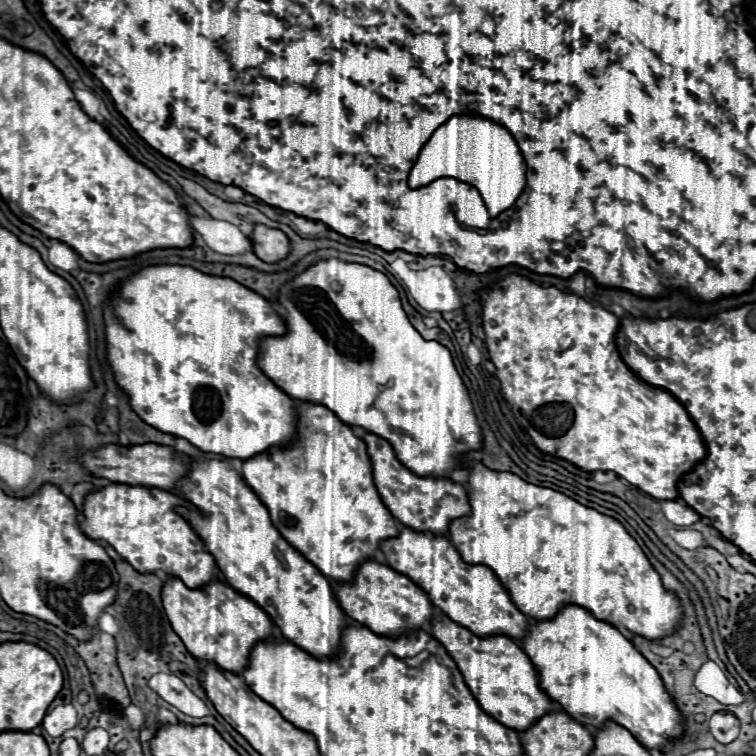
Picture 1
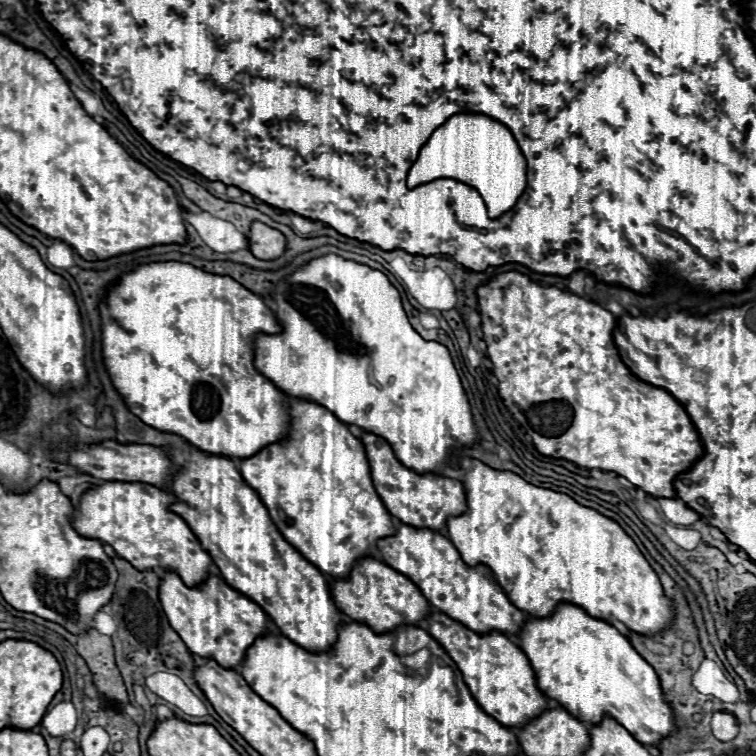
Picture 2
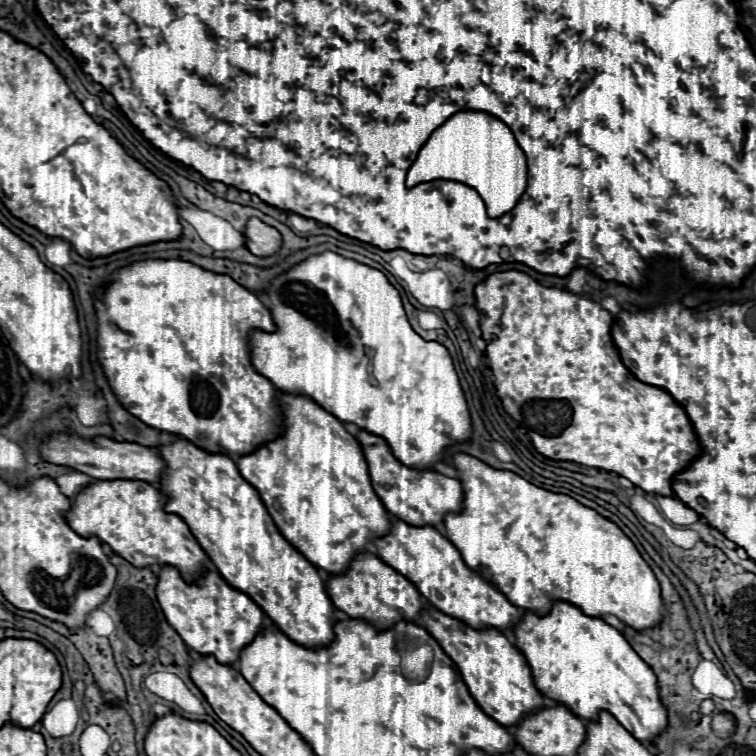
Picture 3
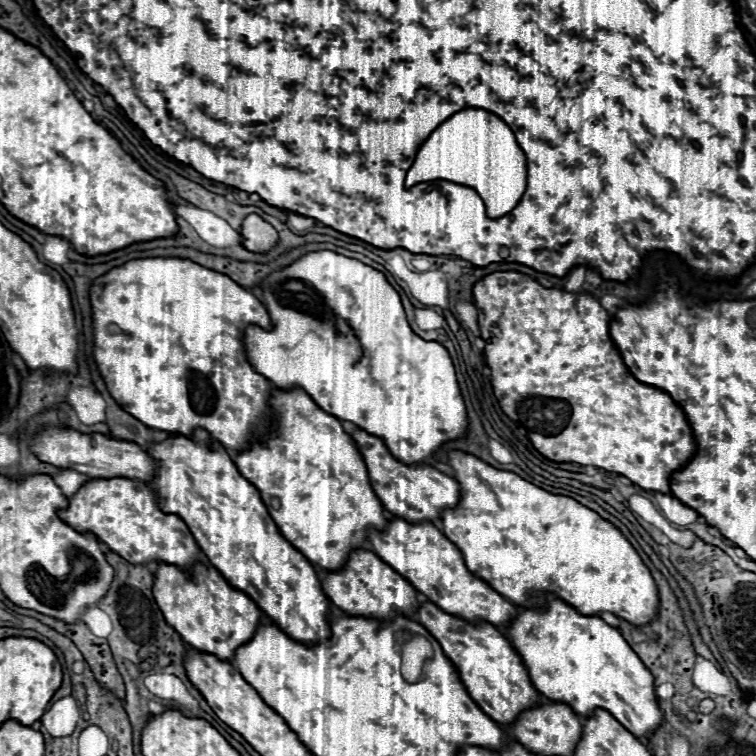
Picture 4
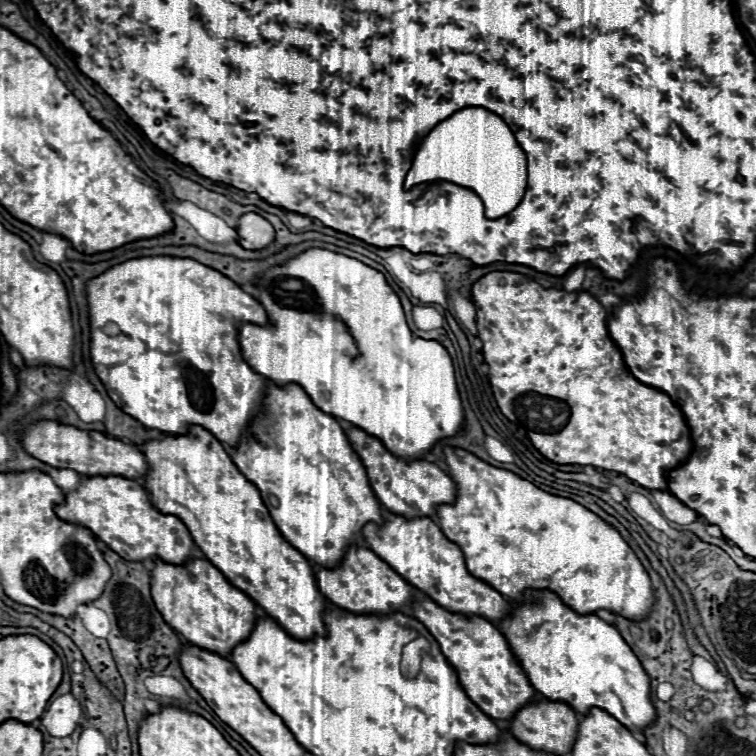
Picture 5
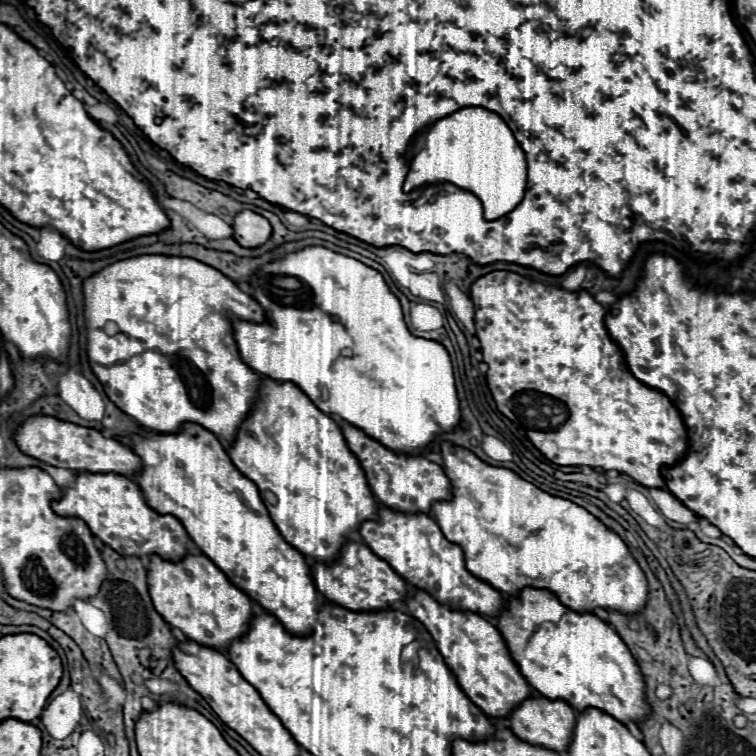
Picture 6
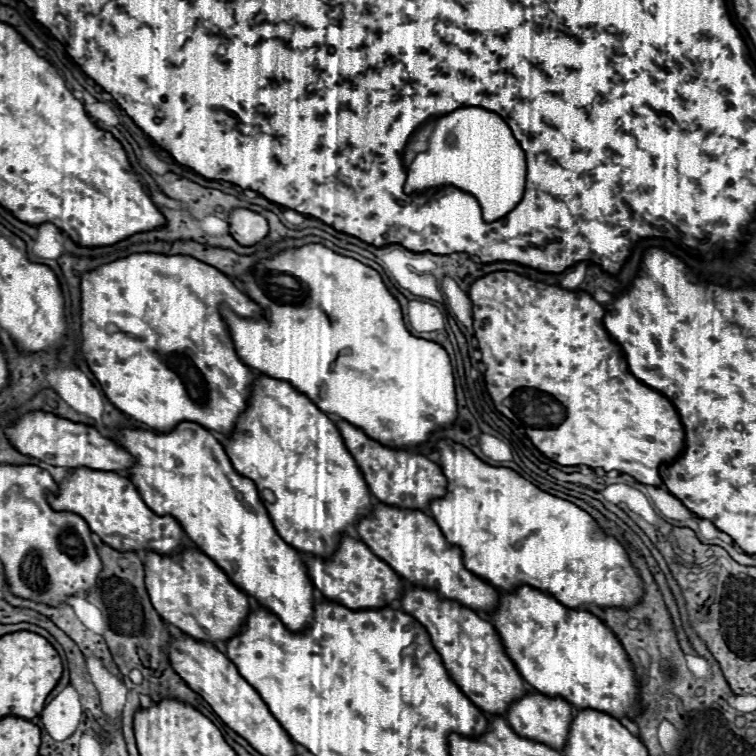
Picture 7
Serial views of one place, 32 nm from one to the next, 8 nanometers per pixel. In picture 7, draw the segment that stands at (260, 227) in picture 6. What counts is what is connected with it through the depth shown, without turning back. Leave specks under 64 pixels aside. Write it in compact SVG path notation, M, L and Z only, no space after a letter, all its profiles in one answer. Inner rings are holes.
M238 208L230 214L230 234L242 246L254 246L268 236L268 220L252 210Z

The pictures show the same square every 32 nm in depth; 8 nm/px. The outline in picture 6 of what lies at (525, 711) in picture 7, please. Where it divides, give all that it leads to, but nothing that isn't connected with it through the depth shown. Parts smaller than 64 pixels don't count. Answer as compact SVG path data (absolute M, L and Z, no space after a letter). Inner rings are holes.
M528 698L524 700L514 712L508 716L510 730L524 742L532 746L540 746L558 754L564 754L566 748L570 746L572 734L574 734L574 724L576 724L576 714L572 706L568 706L562 700L550 700L550 698Z

